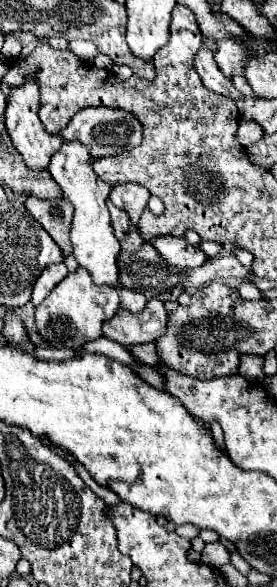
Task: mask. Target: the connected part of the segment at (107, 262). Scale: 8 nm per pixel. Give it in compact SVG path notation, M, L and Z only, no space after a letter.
M70 141L64 143L60 147L60 151L56 155L52 155L50 167L48 171L52 173L54 181L58 183L58 187L62 189L62 197L68 199L74 207L74 221L72 221L72 233L70 233L70 241L74 247L74 257L80 263L80 267L88 269L88 273L92 275L96 285L110 285L118 291L120 295L120 309L126 311L144 311L148 299L142 291L132 291L120 285L118 281L118 255L120 255L120 241L114 237L112 231L112 223L110 223L110 213L106 207L106 197L110 193L110 185L106 185L104 181L100 181L92 167L92 157L88 155L86 147L80 141Z

